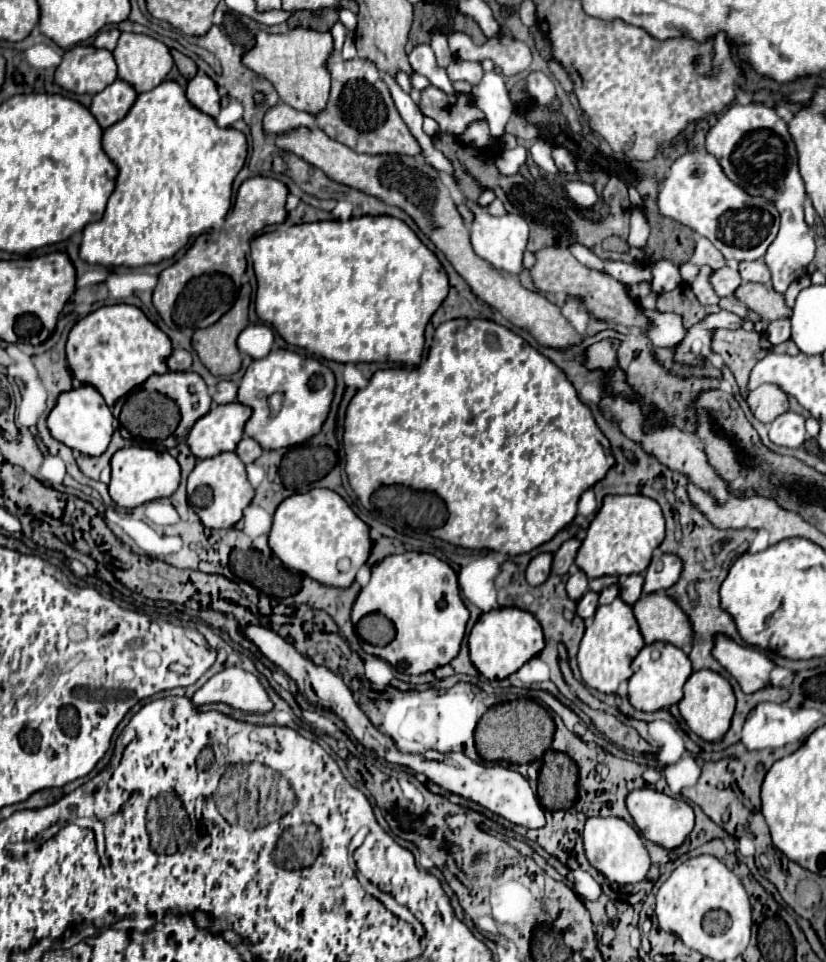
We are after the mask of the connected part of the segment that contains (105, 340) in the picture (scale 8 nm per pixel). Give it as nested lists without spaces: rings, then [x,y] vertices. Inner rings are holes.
[[[123,303],[99,307],[89,313],[71,329],[67,339],[67,361],[73,377],[81,383],[91,383],[109,407],[151,375],[167,373],[167,357],[171,351],[171,339],[151,323],[139,307]]]

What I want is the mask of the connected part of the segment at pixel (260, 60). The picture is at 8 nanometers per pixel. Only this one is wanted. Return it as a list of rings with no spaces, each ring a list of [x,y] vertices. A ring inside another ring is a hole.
[[[303,27],[291,29],[281,35],[271,35],[261,31],[257,35],[255,47],[243,55],[243,63],[255,73],[259,73],[261,77],[269,79],[275,91],[279,93],[279,97],[287,105],[315,115],[317,111],[325,107],[329,97],[331,79],[329,79],[329,71],[325,63],[331,49],[333,49],[333,41],[329,33],[319,33],[319,31],[303,29]]]

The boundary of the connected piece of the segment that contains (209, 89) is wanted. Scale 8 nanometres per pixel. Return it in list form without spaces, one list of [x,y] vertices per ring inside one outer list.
[[[199,73],[195,75],[189,83],[187,83],[187,99],[203,113],[217,117],[219,115],[219,107],[221,107],[221,99],[217,93],[217,85],[205,75]]]

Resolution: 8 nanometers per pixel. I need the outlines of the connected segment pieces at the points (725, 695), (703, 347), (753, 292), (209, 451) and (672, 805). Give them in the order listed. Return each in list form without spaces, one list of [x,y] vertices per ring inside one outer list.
[[[703,669],[703,671],[695,671],[687,679],[683,693],[685,693],[685,697],[679,703],[679,711],[681,711],[681,717],[685,719],[687,727],[695,735],[699,735],[703,741],[709,741],[709,743],[721,741],[723,735],[727,733],[727,727],[731,725],[731,717],[735,711],[735,695],[733,695],[731,683],[725,677],[721,677],[719,673]]]
[[[719,311],[703,317],[699,323],[695,323],[683,337],[683,341],[673,351],[673,361],[679,365],[689,367],[701,367],[711,349],[711,341],[717,329],[739,329],[741,317],[737,317],[731,311]]]
[[[743,283],[737,289],[737,299],[743,301],[751,311],[755,311],[765,321],[777,321],[791,317],[791,307],[785,305],[781,293],[777,293],[771,285],[761,283]]]
[[[241,403],[213,405],[213,409],[189,431],[187,445],[197,459],[209,459],[223,451],[235,451],[249,417],[251,409]]]
[[[635,789],[627,795],[625,803],[627,803],[627,811],[631,813],[641,835],[665,849],[679,847],[693,829],[693,809],[683,799],[673,799],[673,797],[653,791],[653,789]]]

